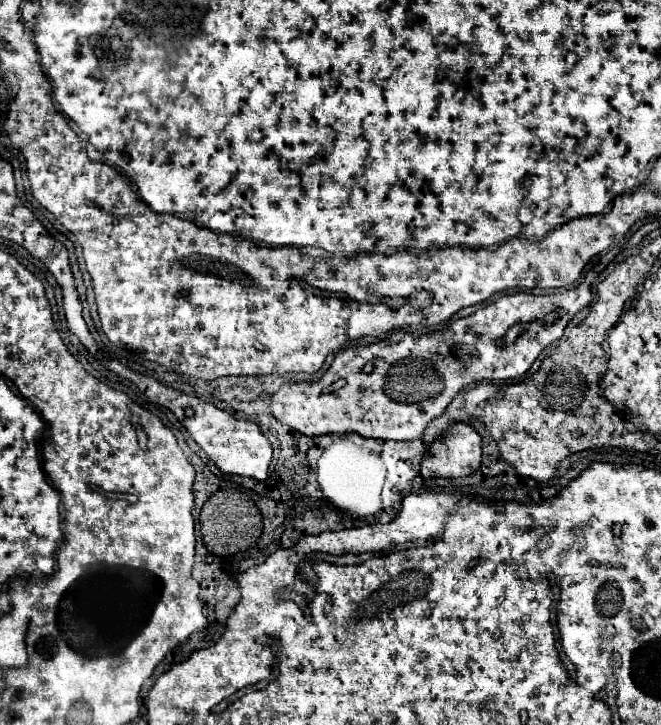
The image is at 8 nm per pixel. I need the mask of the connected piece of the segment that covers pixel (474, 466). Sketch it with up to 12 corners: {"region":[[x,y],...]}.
{"region":[[458,422],[422,460],[422,478],[460,478],[478,470],[482,442]]}

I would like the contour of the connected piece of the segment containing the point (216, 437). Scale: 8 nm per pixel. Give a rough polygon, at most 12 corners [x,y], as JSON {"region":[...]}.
{"region":[[152,378],[148,398],[176,414],[220,472],[268,478],[258,424]]}

